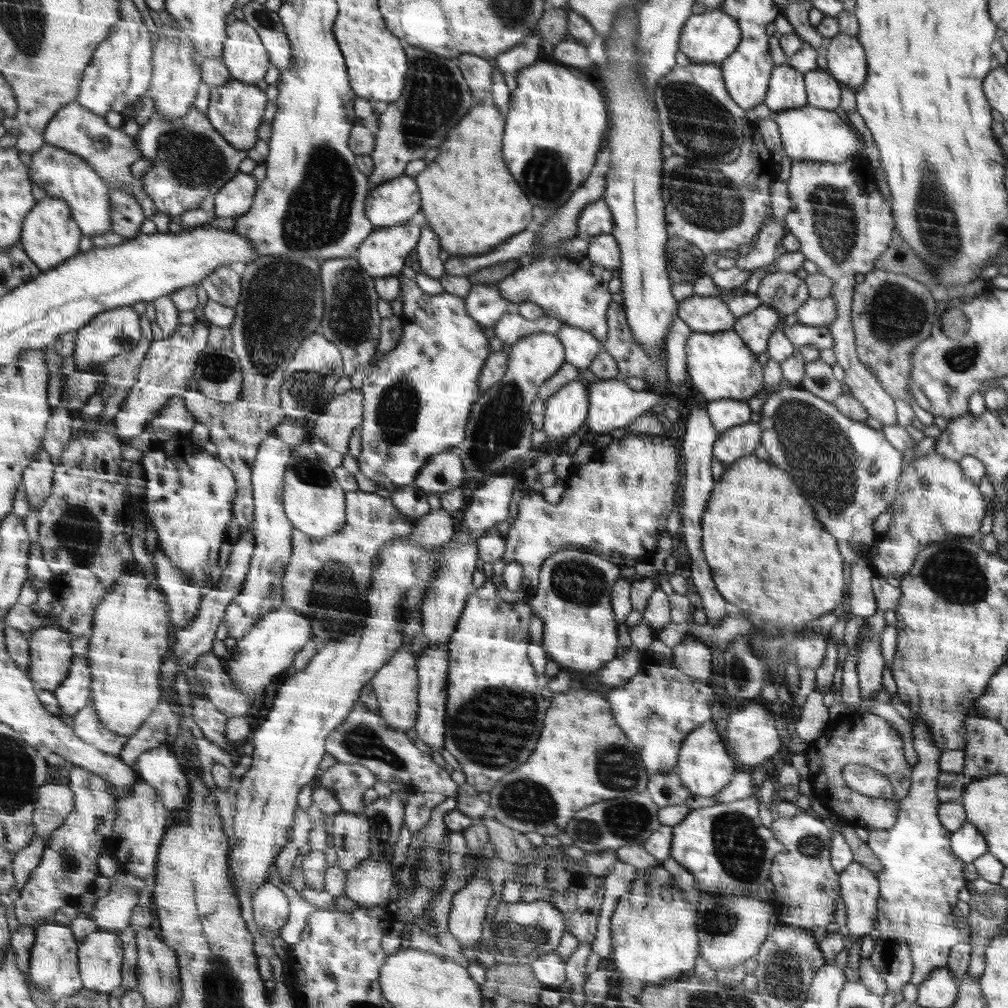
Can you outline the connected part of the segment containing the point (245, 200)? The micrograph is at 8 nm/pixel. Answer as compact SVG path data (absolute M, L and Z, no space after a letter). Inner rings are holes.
M241 173L230 180L215 196L216 217L229 218L246 215L255 198L256 180L252 174Z

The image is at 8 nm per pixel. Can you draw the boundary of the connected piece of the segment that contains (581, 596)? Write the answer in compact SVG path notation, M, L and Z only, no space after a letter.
M576 548L569 549L568 552L555 552L555 555L552 555L542 565L542 571L539 575L538 591L529 604L532 604L532 612L536 614L536 618L538 618L543 625L544 650L547 652L548 657L551 660L556 661L561 668L568 666L568 668L576 668L576 672L592 672L601 670L604 667L604 664L610 663L611 660L616 659L616 652L618 652L618 632L616 632L616 620L614 620L615 612L612 612L611 589L614 582L617 582L618 579L622 578L619 569L619 566L611 564L611 561L606 561L604 558L598 557L594 553Z

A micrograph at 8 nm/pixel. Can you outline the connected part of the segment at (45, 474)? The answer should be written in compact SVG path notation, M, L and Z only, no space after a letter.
M44 448L38 451L36 461L25 472L24 485L28 489L30 503L34 511L41 512L42 507L52 495L55 481L55 464L51 454Z

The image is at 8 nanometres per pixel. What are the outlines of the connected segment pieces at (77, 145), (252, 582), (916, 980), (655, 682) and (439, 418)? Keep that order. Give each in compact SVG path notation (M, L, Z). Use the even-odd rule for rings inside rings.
M76 101L68 104L68 107L64 108L48 126L46 142L87 158L87 161L96 167L100 176L106 179L110 188L120 187L122 189L122 187L128 187L130 191L134 191L134 195L144 205L149 220L152 220L156 216L158 206L156 206L156 202L152 200L150 194L146 192L144 180L138 180L132 174L132 164L137 160L144 160L145 157L137 150L134 136L126 134L122 127L123 125L120 128L108 126L104 116L95 114Z
M272 430L272 436L264 439L264 448L260 448L260 456L256 455L256 472L252 472L252 486L256 488L256 528L254 528L254 555L251 559L250 571L244 584L244 591L227 611L225 625L229 631L229 637L237 641L244 636L265 615L276 611L283 603L283 577L288 564L291 561L292 531L294 524L284 512L283 487L286 486L287 464L291 460L290 445L276 437Z
M914 714L911 724L914 750L918 754L916 772L912 772L912 792L904 798L904 804L900 804L900 824L896 828L888 830L872 830L870 832L867 846L874 852L878 860L882 862L882 871L876 873L880 884L880 898L878 902L879 918L882 932L893 932L902 936L908 942L910 956L913 960L913 973L910 982L915 985L923 983L932 972L938 968L947 966L950 952L953 947L968 942L968 932L962 932L962 923L966 918L956 918L956 902L958 892L966 888L964 878L964 861L951 850L951 832L940 824L937 790L937 778L943 771L939 766L939 757L943 754L932 739L930 727Z
M646 660L626 684L609 690L608 701L611 702L611 712L615 716L616 724L636 746L640 760L643 760L650 776L672 772L678 765L680 747L683 746L684 739L702 723L711 720L711 709L715 701L712 689L711 683L695 680L678 668L652 666L652 662Z
M410 265L400 276L400 300L404 299L400 322L402 338L392 343L366 370L361 390L364 394L361 444L358 464L360 472L376 482L379 487L395 493L399 488L412 485L419 471L432 456L452 450L452 446L464 440L464 426L468 422L468 412L472 400L479 400L480 371L486 364L488 342L482 324L476 324L468 316L465 297L452 293L430 294L415 283L417 271Z

